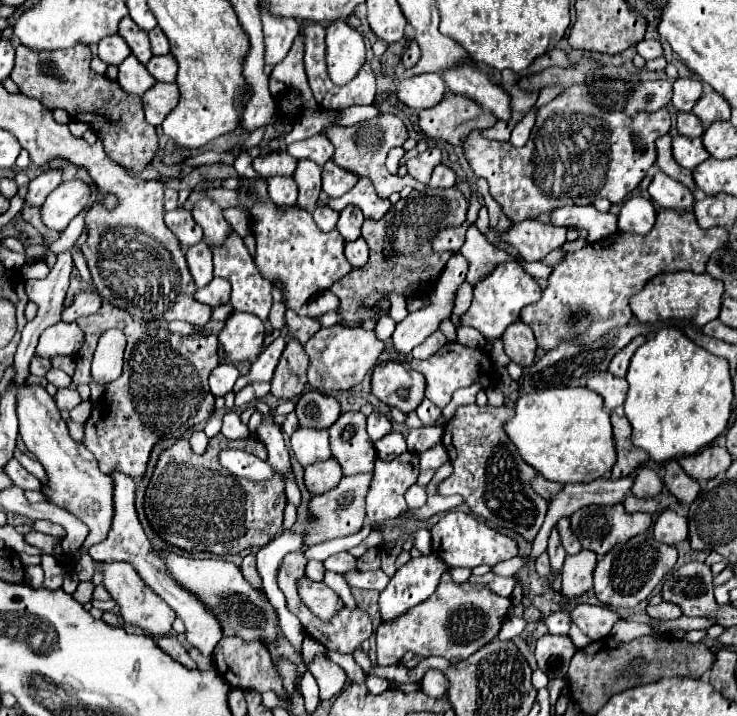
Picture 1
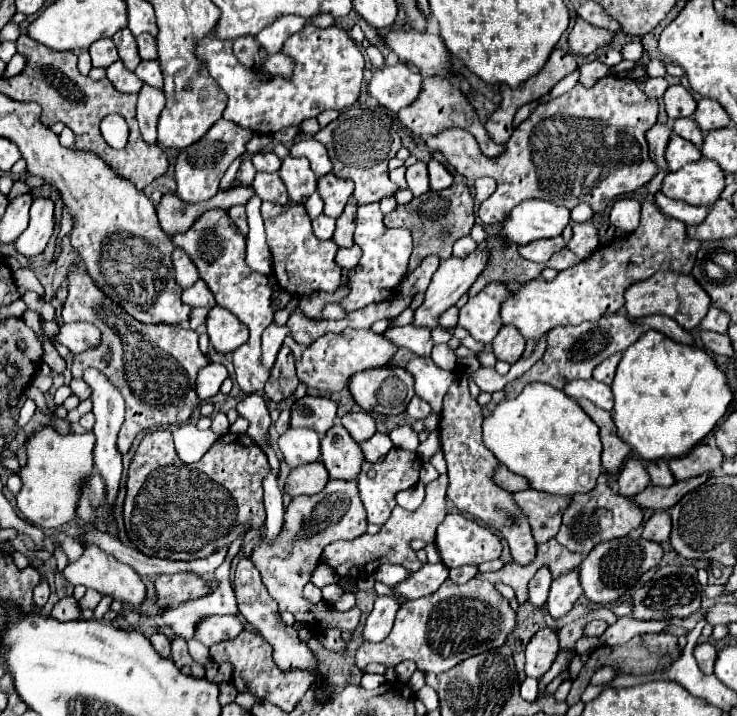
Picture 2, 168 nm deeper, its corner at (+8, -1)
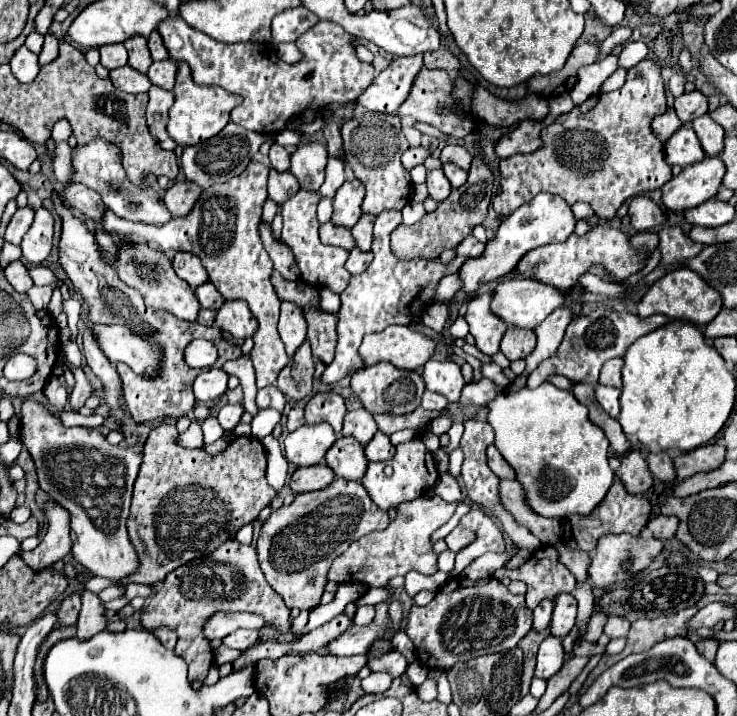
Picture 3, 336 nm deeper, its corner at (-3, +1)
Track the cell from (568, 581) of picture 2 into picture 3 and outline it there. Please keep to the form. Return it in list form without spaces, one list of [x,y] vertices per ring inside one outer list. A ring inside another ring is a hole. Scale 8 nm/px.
[[[562,593],[554,605],[554,613],[552,613],[552,621],[550,621],[550,633],[554,637],[562,639],[570,633],[574,623],[576,623],[576,599],[574,599],[574,595]]]

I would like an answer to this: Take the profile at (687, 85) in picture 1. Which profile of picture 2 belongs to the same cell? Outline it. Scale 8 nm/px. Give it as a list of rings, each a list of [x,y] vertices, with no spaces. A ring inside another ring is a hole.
[[[669,85],[669,89],[665,91],[665,109],[667,109],[667,115],[671,119],[679,119],[679,117],[691,117],[695,107],[697,107],[697,101],[693,99],[691,91],[685,89],[683,85]]]

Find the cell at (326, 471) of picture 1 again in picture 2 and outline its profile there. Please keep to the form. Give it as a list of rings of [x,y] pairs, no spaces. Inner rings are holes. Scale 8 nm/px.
[[[315,461],[309,465],[295,467],[285,481],[285,491],[291,497],[315,495],[315,493],[323,491],[327,481],[329,481],[329,473],[327,473],[325,465],[321,461]]]

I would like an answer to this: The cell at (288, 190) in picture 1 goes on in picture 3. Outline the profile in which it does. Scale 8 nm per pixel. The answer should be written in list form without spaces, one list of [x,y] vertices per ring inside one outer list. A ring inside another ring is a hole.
[[[272,169],[270,171],[270,177],[268,177],[268,197],[276,203],[276,205],[282,205],[288,197],[296,195],[300,189],[296,177],[290,173],[290,171],[276,171]]]

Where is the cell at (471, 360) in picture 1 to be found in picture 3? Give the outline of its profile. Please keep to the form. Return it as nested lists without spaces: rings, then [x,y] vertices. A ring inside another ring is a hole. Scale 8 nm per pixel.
[[[428,361],[428,365],[424,365],[424,383],[426,389],[444,395],[450,403],[458,403],[460,399],[460,391],[464,387],[464,377],[460,373],[460,365],[452,363],[452,361]]]

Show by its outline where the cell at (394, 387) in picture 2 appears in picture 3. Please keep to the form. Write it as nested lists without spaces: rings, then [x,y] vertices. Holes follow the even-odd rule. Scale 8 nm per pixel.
[[[376,363],[372,367],[364,367],[352,375],[352,391],[360,397],[362,405],[370,413],[388,413],[388,415],[404,415],[412,413],[420,405],[424,393],[422,375],[414,371],[396,369],[392,363]]]

